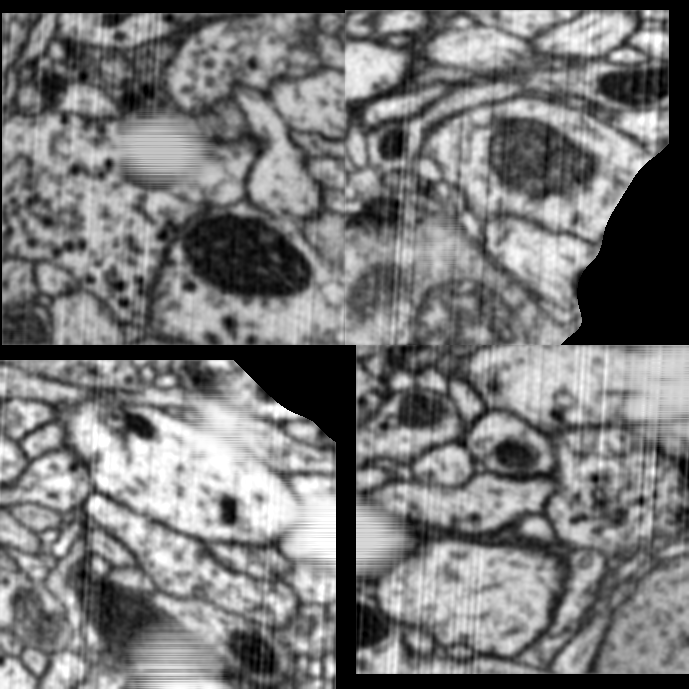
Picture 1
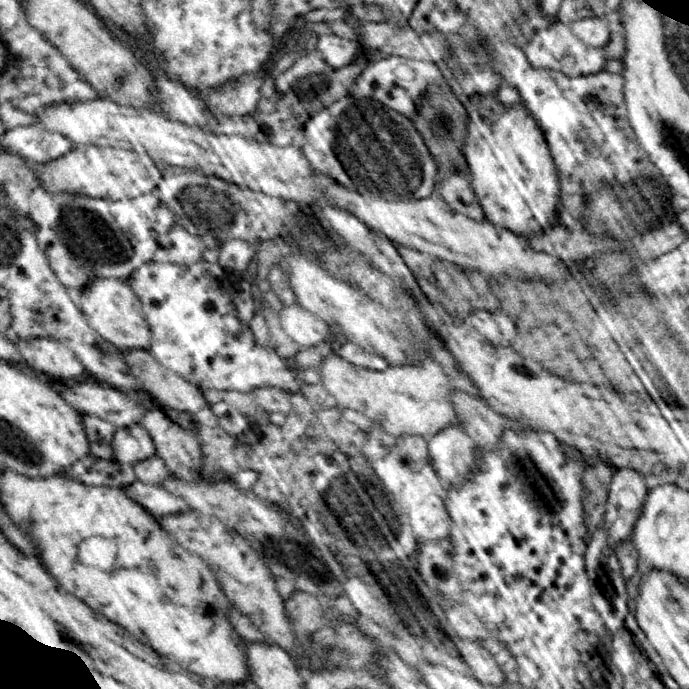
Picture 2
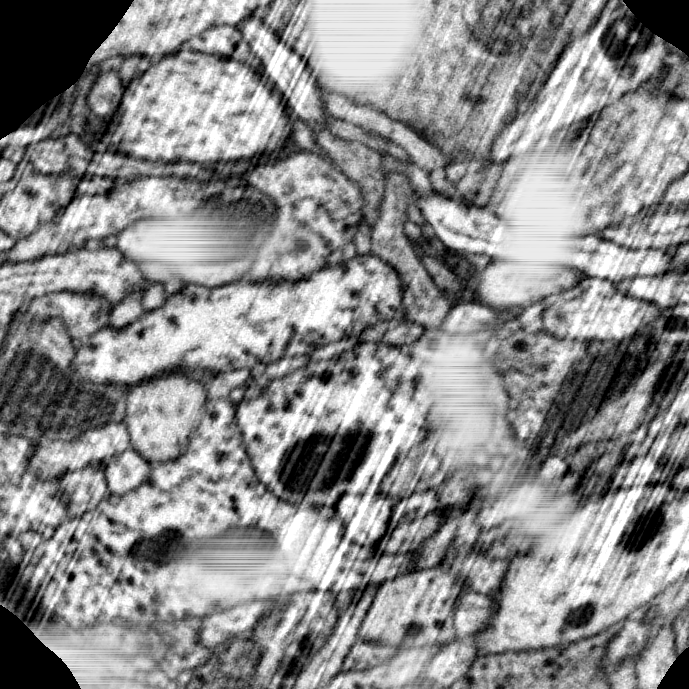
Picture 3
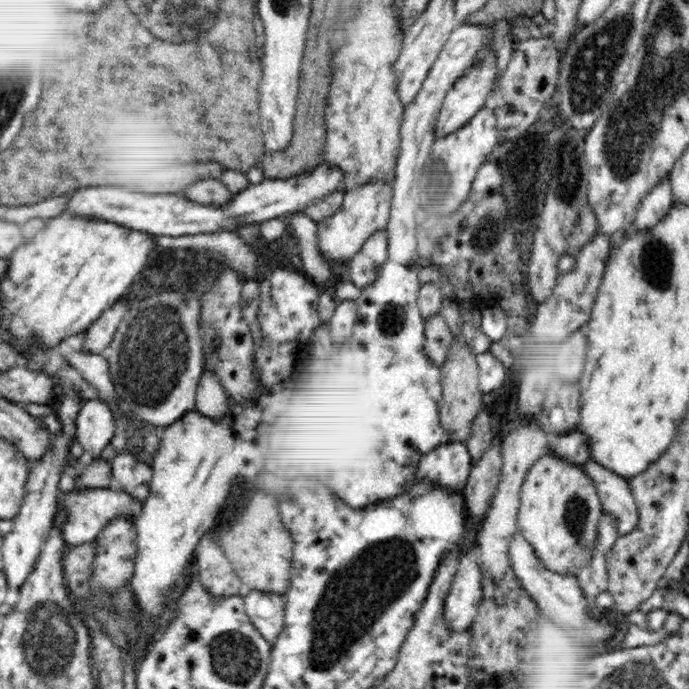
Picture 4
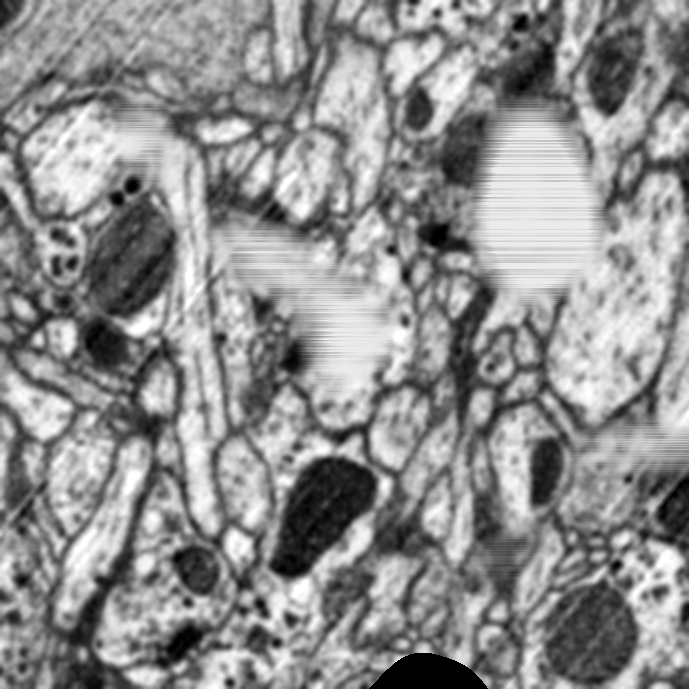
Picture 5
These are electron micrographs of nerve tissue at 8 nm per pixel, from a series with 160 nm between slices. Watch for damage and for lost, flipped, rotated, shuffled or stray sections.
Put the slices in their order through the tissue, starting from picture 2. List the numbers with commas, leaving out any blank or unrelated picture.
2, 5, 4, 3, 1

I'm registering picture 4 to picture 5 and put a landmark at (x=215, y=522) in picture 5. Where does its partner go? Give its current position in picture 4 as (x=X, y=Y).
(x=248, y=612)

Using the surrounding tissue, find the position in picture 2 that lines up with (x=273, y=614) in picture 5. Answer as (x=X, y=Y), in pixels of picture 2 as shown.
(x=2, y=151)

